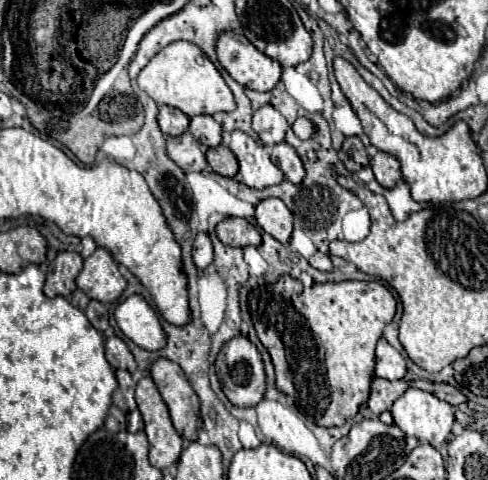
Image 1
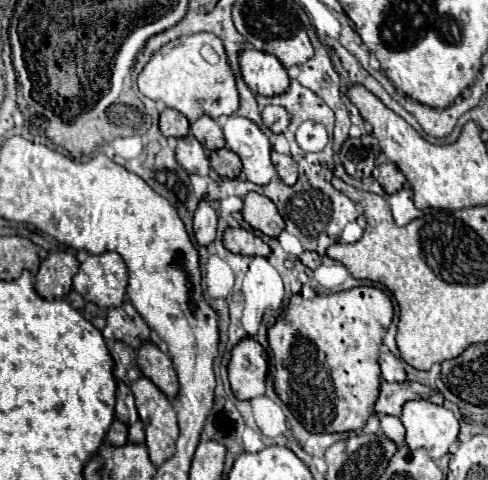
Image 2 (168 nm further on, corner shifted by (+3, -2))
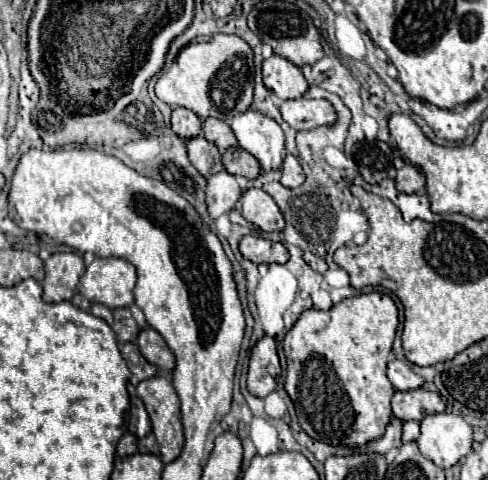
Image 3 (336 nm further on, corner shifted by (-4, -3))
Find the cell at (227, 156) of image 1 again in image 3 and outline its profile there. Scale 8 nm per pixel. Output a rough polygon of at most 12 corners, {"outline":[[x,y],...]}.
{"outline":[[241,147],[223,153],[231,175],[257,179],[259,161]]}

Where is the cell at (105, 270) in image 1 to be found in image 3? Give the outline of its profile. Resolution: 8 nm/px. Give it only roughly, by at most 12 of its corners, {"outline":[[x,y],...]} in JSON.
{"outline":[[95,259],[77,291],[109,309],[129,307],[135,267]]}

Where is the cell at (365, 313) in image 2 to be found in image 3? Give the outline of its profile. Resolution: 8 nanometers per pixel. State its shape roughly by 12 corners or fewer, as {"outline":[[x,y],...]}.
{"outline":[[373,291],[303,311],[283,341],[301,429],[335,447],[393,417],[399,325]]}

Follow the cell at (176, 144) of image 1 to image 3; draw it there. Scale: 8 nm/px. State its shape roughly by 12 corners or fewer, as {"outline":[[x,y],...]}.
{"outline":[[189,139],[189,161],[203,177],[221,169],[217,145]]}

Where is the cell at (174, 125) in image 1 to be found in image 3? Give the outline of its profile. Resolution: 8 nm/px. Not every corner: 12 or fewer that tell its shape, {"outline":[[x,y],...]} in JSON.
{"outline":[[185,107],[173,109],[171,127],[181,139],[201,133],[201,119]]}

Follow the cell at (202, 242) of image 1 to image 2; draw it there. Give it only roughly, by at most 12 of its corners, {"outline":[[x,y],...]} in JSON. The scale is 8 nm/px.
{"outline":[[202,200],[194,214],[194,238],[210,246],[218,214]]}

